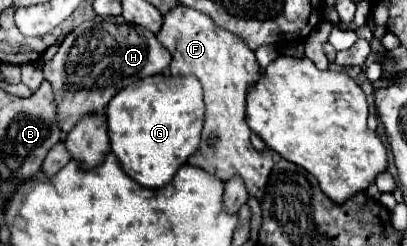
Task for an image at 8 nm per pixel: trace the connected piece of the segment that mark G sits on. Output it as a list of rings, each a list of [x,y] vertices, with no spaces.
[[[152,75],[122,89],[108,103],[106,115],[110,145],[124,173],[142,187],[158,189],[170,183],[174,173],[198,151],[206,113],[196,77]]]

